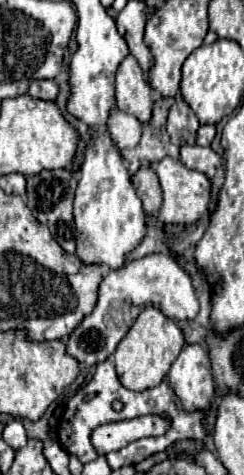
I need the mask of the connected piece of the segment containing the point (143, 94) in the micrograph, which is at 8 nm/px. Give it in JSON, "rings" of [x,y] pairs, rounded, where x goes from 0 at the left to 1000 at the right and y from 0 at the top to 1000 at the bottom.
{"rings":[[[520,118],[480,147],[471,215],[488,232],[553,244],[578,261],[611,257],[627,232],[619,185],[586,164],[586,147],[545,118]]]}

